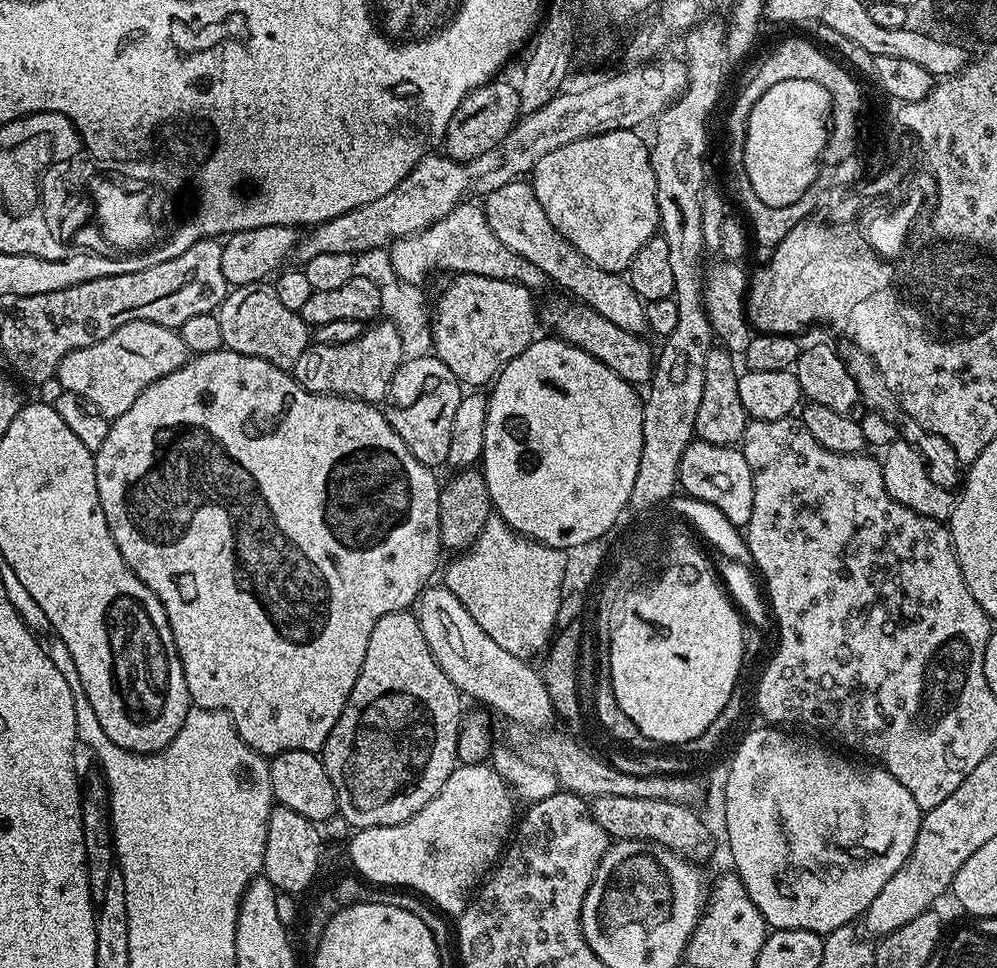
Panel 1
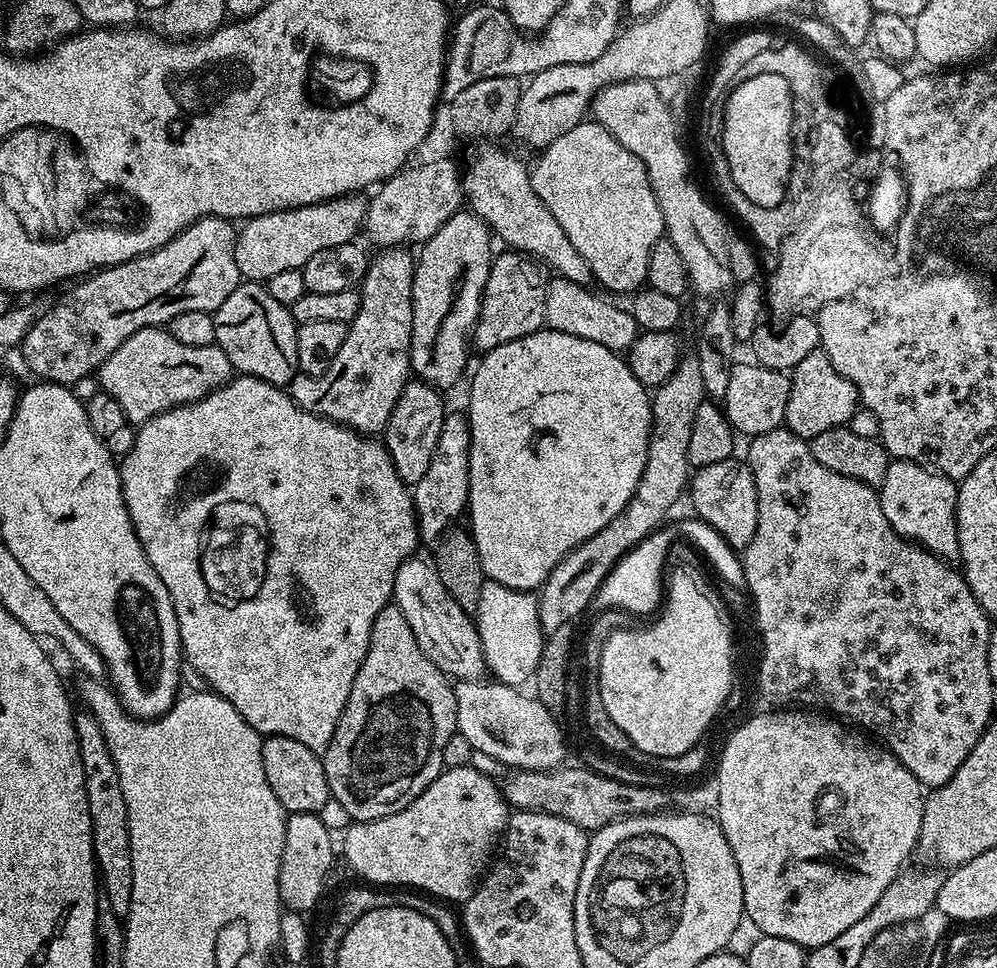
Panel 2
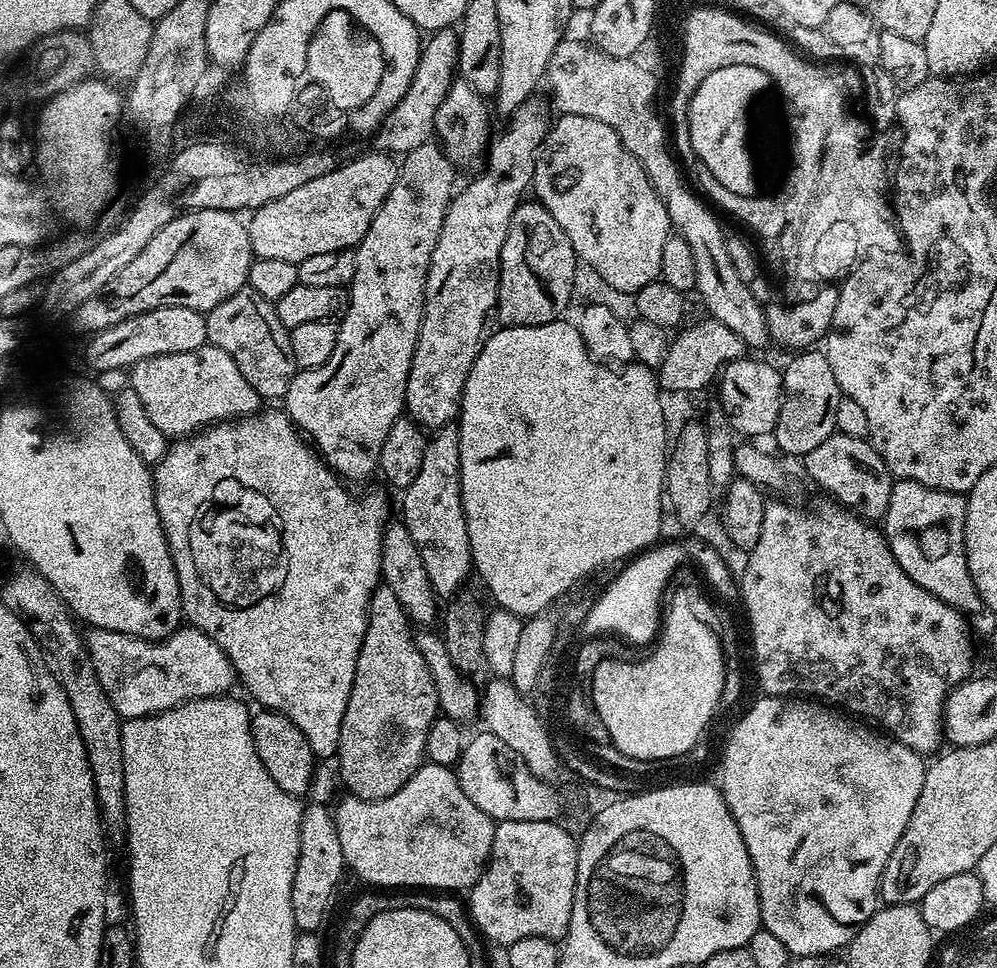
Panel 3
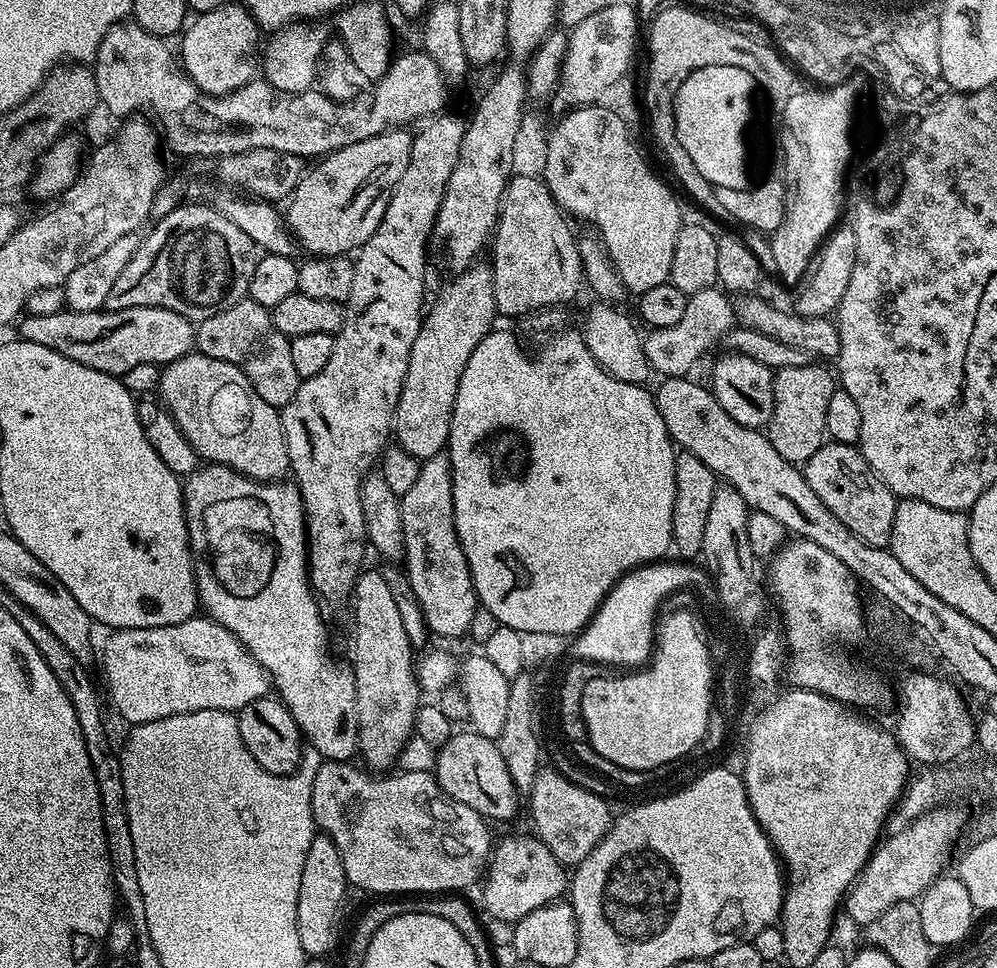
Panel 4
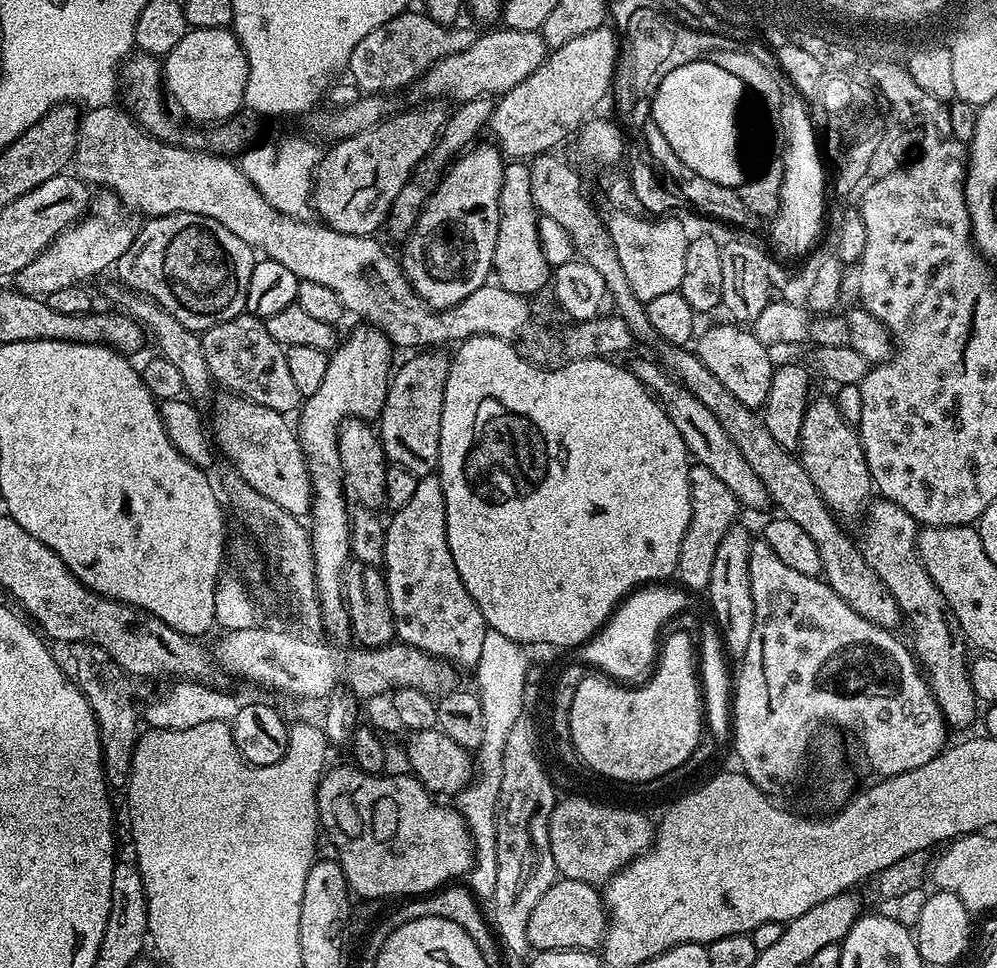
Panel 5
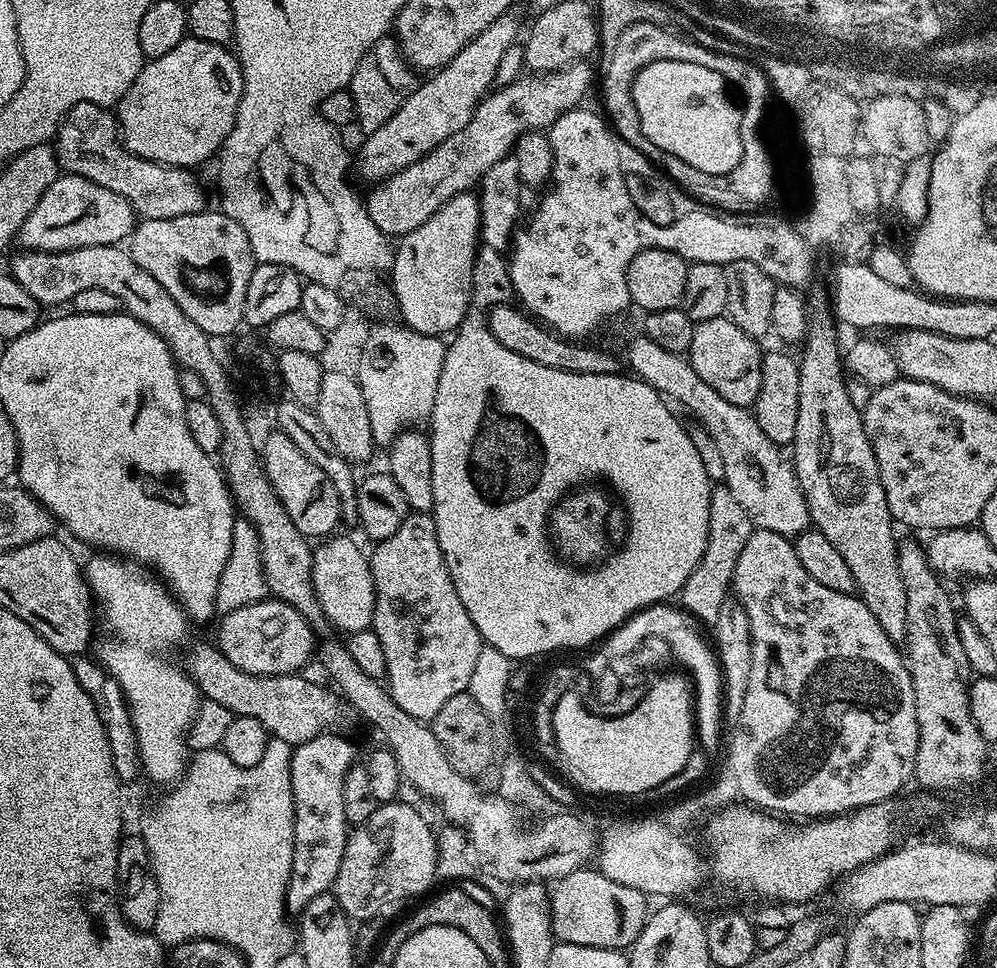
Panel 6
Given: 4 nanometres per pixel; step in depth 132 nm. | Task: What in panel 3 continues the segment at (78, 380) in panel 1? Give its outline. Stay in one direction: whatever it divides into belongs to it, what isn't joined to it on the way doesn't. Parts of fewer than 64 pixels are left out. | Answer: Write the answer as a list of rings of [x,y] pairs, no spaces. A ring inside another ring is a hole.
[[[209,343],[203,344],[198,350],[186,350],[186,354],[158,354],[154,358],[146,358],[142,362],[133,364],[130,369],[130,387],[134,390],[134,394],[138,394],[142,407],[150,417],[150,422],[154,422],[154,426],[158,426],[158,430],[162,430],[162,434],[169,438],[191,436],[213,424],[254,416],[262,408],[262,397],[256,393],[254,386],[250,386],[250,382],[246,382],[246,378],[242,378],[242,370],[238,370],[238,362],[234,362],[234,358],[226,354],[226,350],[218,350],[218,346]]]

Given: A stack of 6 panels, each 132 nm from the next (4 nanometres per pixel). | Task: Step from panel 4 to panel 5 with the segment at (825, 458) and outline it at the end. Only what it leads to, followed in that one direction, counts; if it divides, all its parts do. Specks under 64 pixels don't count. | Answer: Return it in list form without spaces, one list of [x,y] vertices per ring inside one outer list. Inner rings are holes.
[[[876,498],[867,505],[862,523],[864,525],[860,528],[860,536],[858,535],[860,553],[864,555],[866,562],[870,562],[874,574],[882,578],[886,590],[894,594],[894,602],[898,602],[903,623],[905,620],[912,631],[911,651],[919,667],[926,673],[928,689],[938,702],[944,715],[944,723],[952,730],[970,727],[978,720],[978,701],[970,686],[968,664],[964,660],[966,641],[959,631],[954,630],[952,611],[948,608],[946,598],[942,598],[942,590],[934,586],[930,574],[926,574],[926,570],[920,565],[920,555],[916,549],[916,520],[910,518],[910,514],[902,510],[902,506]]]

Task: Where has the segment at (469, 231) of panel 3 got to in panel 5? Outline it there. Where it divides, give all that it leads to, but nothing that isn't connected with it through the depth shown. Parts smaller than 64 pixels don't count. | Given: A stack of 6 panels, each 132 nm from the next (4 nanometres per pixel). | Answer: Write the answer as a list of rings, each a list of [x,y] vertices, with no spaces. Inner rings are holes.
[[[420,350],[393,371],[388,381],[384,408],[378,417],[378,435],[384,455],[395,467],[405,468],[418,478],[433,475],[440,467],[442,402],[446,398],[446,378],[450,363],[440,350]]]

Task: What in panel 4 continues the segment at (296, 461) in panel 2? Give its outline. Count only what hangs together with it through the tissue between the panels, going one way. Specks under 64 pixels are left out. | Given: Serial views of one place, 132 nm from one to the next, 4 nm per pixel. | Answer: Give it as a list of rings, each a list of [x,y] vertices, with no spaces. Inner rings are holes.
[[[211,462],[197,468],[183,481],[182,487],[184,489],[184,516],[188,519],[188,538],[192,546],[196,569],[196,595],[199,607],[211,619],[218,621],[222,626],[226,626],[226,630],[234,633],[243,642],[244,649],[263,666],[275,695],[284,701],[294,722],[298,722],[307,743],[316,748],[324,760],[351,761],[357,755],[360,747],[358,710],[356,709],[356,679],[352,673],[351,663],[347,659],[335,660],[331,650],[328,649],[328,628],[324,625],[323,618],[320,617],[321,605],[318,603],[316,593],[312,591],[312,582],[308,579],[308,533],[304,519],[304,499],[300,496],[300,489],[292,482],[252,480],[248,476],[242,475],[241,472],[227,468],[225,464]]]

